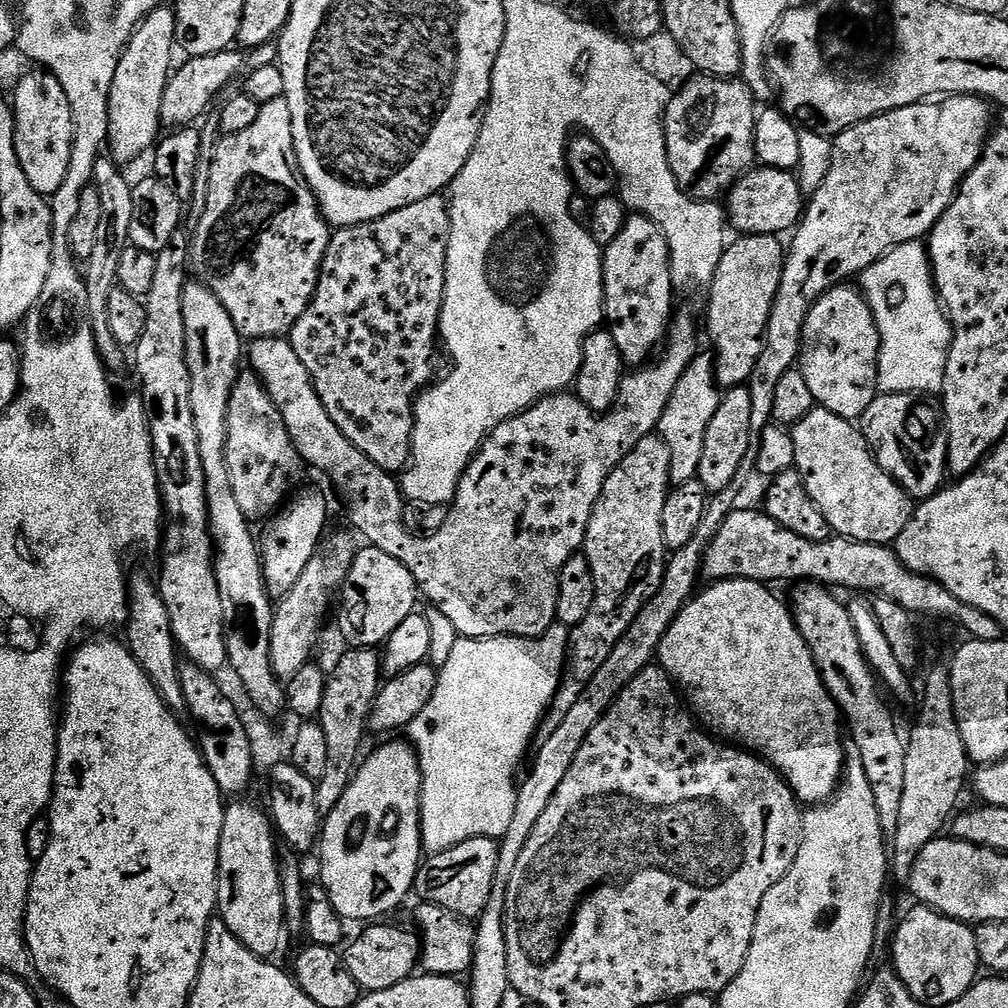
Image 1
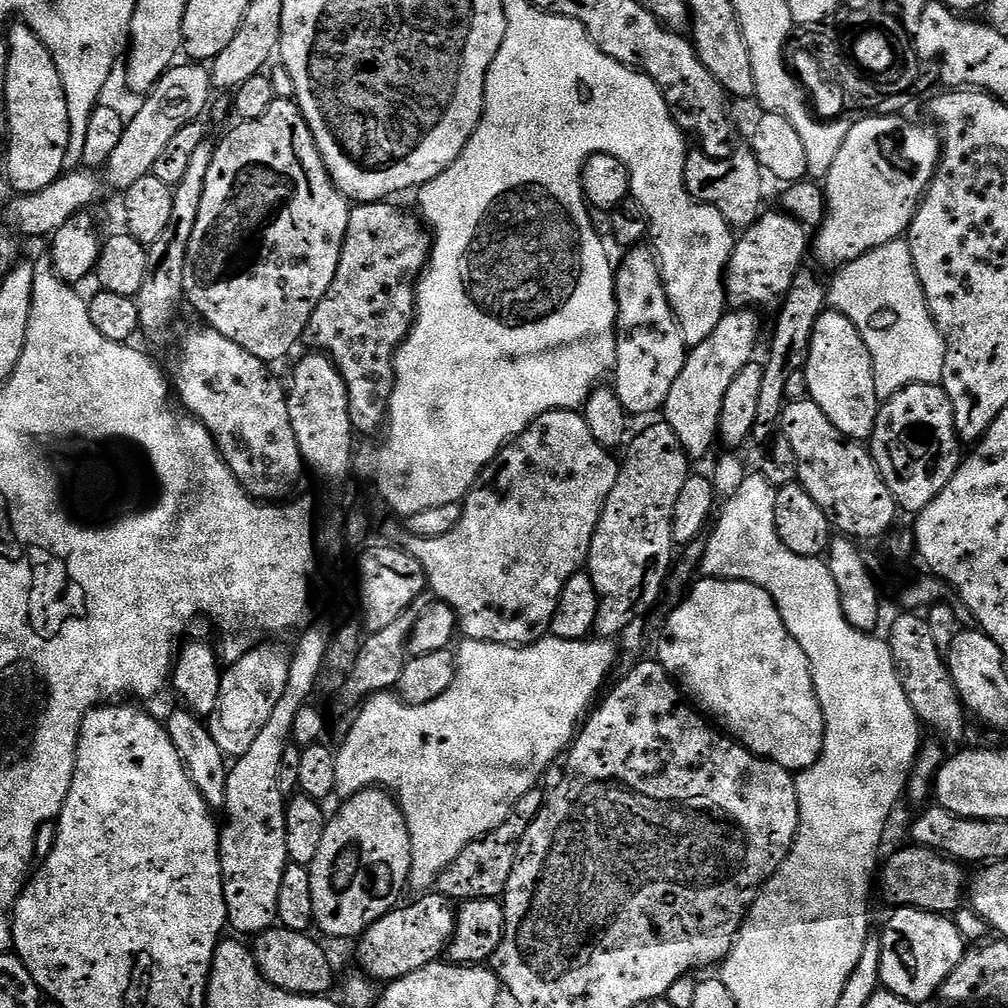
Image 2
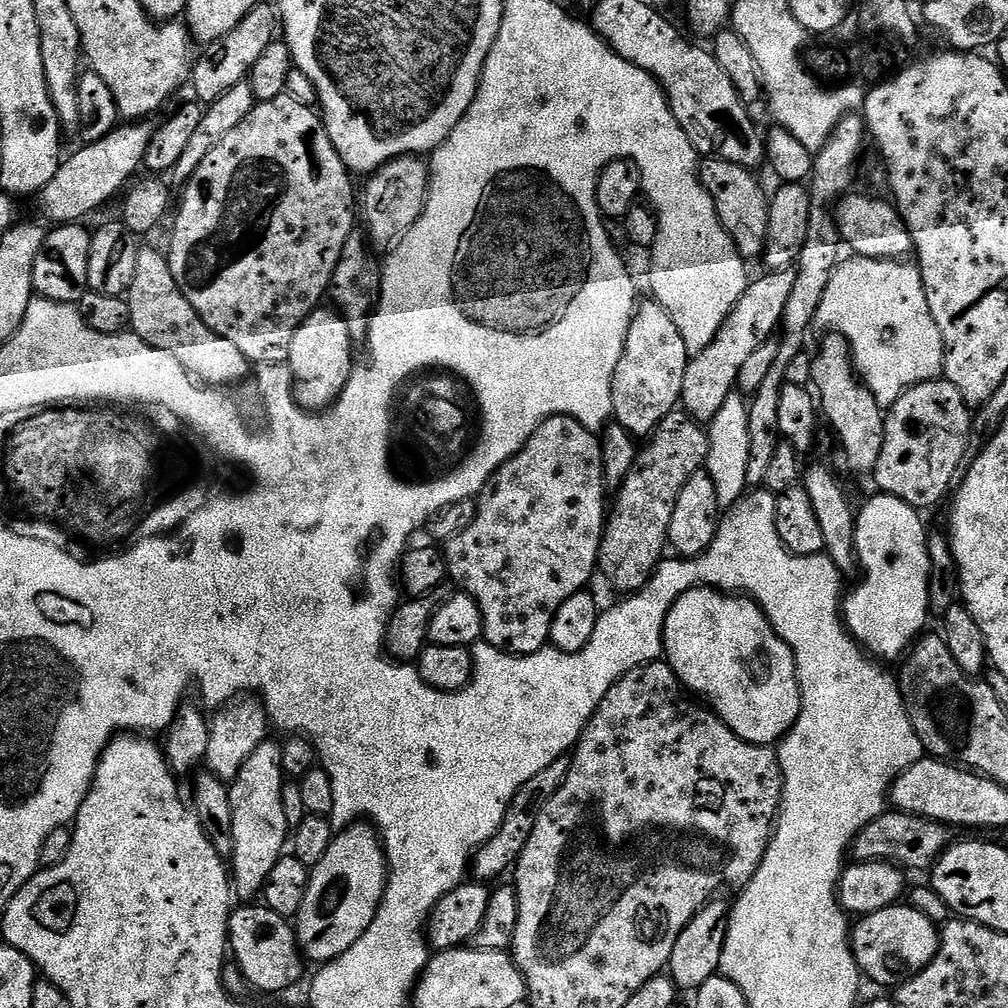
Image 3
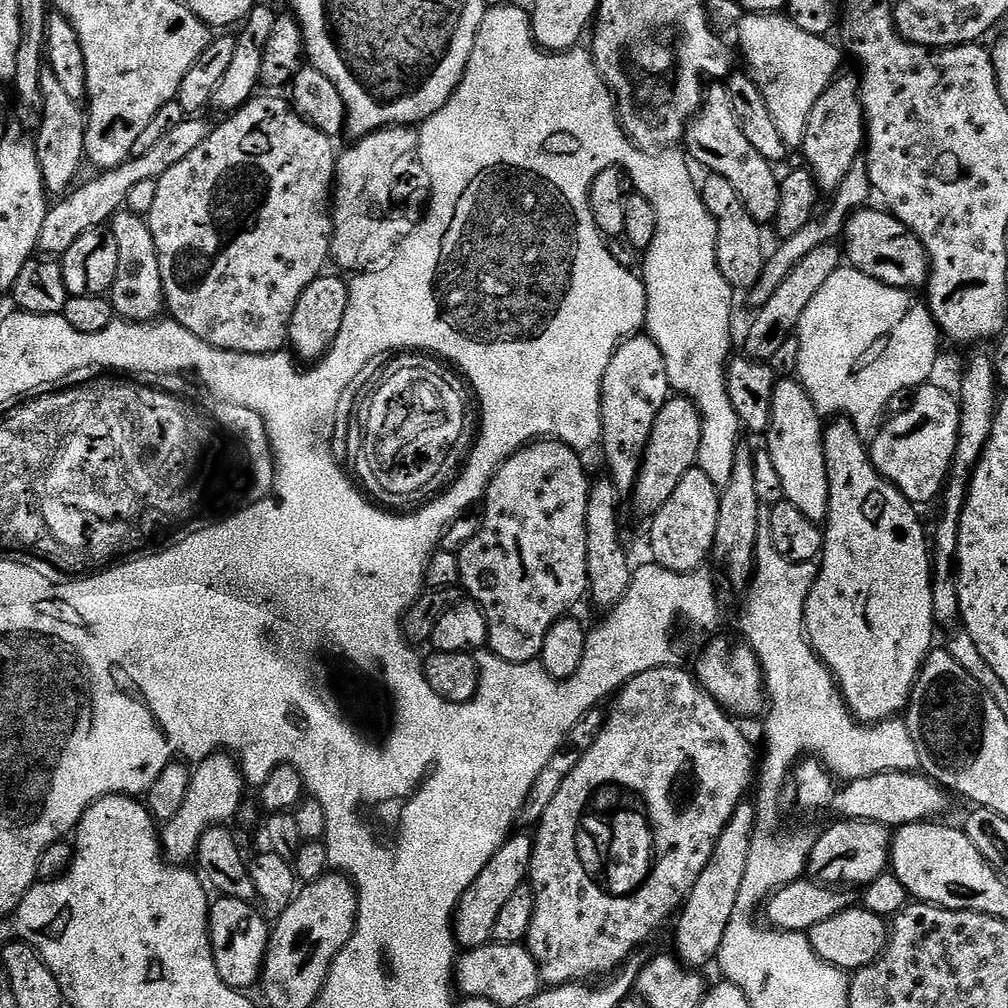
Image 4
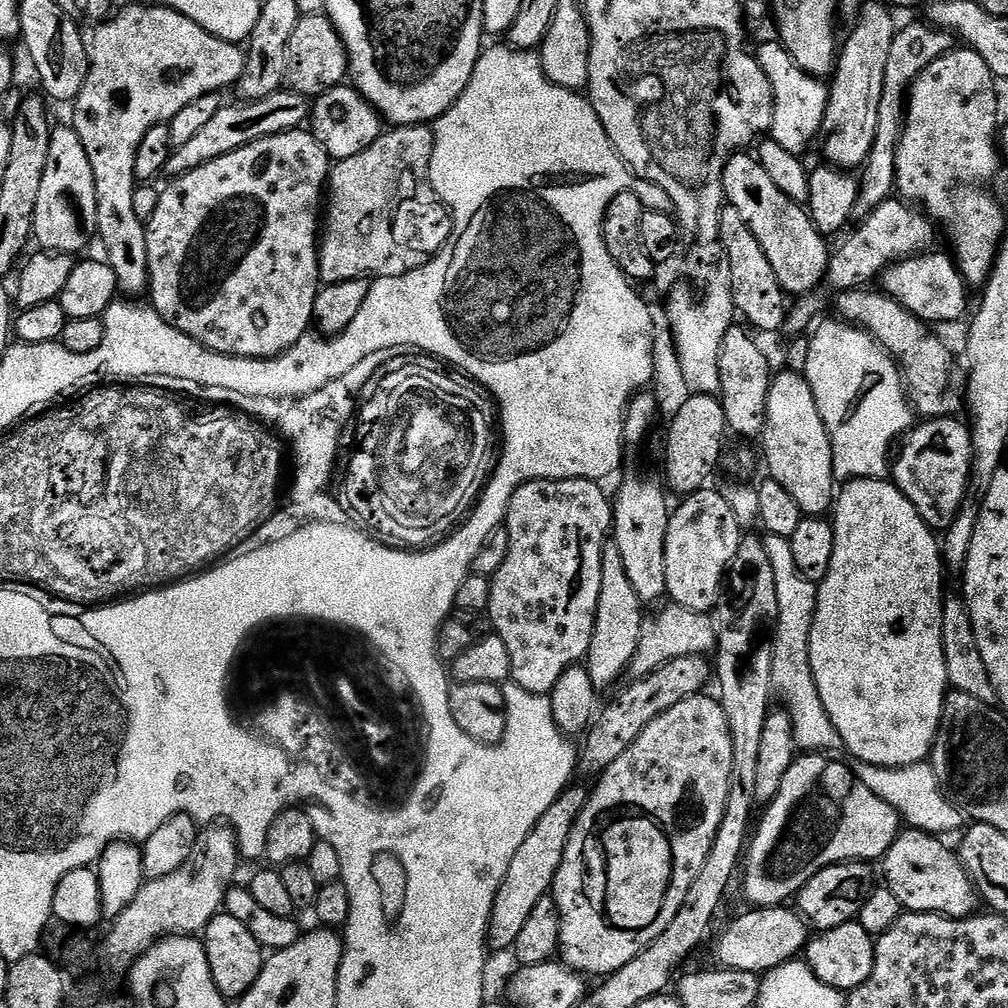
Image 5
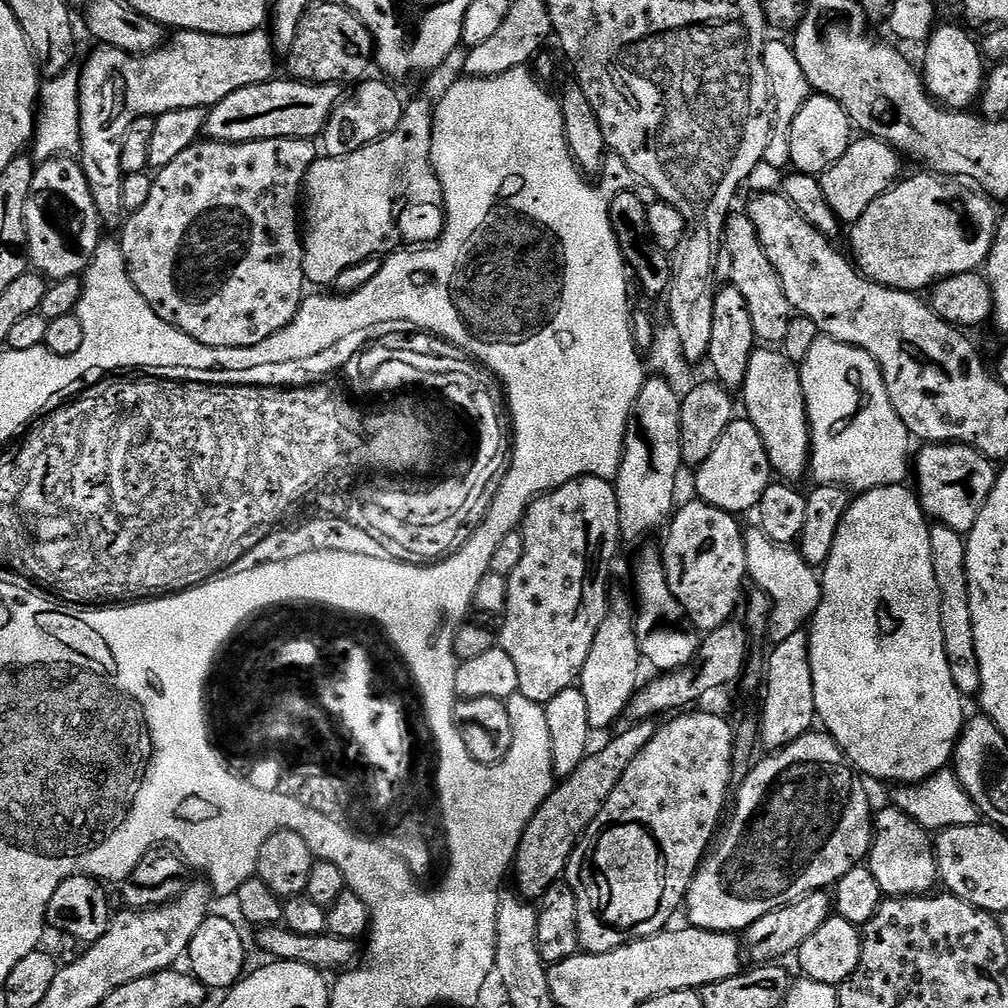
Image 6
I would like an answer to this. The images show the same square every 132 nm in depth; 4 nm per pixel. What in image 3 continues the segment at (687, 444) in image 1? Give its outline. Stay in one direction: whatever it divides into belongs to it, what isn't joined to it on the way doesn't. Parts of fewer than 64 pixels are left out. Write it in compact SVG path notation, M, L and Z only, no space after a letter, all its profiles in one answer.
M795 271L768 272L751 281L742 298L730 310L726 322L714 334L714 342L706 346L706 350L695 353L686 366L686 378L682 382L680 404L697 424L708 426L715 418L728 395L736 388L738 370L766 341L773 339L780 328L780 319L786 310L786 302L790 298L790 289L794 287Z

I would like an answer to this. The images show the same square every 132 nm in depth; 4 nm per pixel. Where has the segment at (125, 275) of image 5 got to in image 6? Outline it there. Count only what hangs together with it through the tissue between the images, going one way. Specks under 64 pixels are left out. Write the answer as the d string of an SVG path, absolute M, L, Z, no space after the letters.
M267 31L248 32L245 36L215 36L205 32L181 32L171 37L164 47L149 56L131 56L117 48L97 47L97 52L82 67L80 75L80 151L78 163L84 167L94 202L100 211L100 219L105 225L119 225L125 219L124 171L122 170L122 146L134 118L161 116L170 110L183 108L211 108L222 102L226 94L242 90L242 86L262 84L277 75L276 59L278 53Z

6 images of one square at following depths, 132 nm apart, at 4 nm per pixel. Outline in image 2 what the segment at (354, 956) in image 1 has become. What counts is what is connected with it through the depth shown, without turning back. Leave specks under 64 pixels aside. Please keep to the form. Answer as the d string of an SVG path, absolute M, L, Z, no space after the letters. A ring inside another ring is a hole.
M439 890L415 897L413 904L405 903L374 922L359 937L360 964L363 975L373 981L391 982L422 970L422 966L437 963L447 953L448 943L456 932L457 905ZM405 907L405 908L404 908Z

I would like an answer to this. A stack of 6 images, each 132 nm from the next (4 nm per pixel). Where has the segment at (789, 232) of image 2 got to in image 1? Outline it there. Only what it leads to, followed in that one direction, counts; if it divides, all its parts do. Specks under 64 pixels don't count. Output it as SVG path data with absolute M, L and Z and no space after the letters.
M741 235L736 239L740 240L734 241L733 244L731 241L725 247L718 262L718 270L714 270L710 285L712 294L708 298L708 336L712 339L711 351L716 361L716 382L724 390L747 385L750 374L754 374L754 366L758 366L758 358L762 358L766 326L770 322L770 310L774 306L778 286L782 282L786 255L786 244L780 236Z

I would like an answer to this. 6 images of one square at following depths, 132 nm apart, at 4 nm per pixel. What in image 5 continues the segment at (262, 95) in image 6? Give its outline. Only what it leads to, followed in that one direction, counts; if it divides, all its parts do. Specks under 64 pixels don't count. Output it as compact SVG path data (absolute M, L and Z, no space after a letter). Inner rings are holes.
M281 90L270 94L261 100L250 100L247 102L229 103L214 114L213 120L206 125L198 135L186 146L175 149L172 156L166 162L163 175L168 178L184 176L190 170L202 166L208 160L218 158L222 154L230 154L235 148L241 148L255 140L261 140L274 134L290 132L301 127L300 124L309 119L310 100L301 92ZM232 104L232 105L231 105Z

